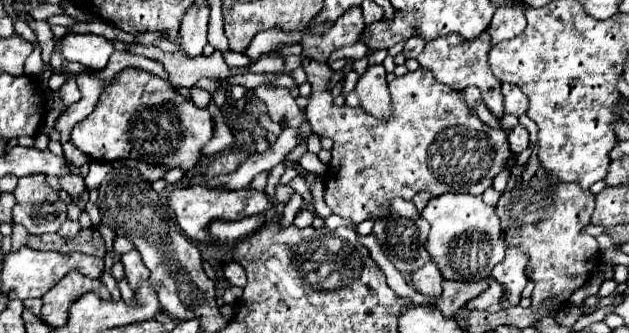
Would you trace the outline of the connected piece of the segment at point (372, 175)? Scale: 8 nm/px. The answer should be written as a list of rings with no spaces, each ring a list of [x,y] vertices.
[[[305,57],[301,67],[307,73],[307,79],[313,87],[309,105],[305,109],[305,117],[311,123],[313,133],[317,133],[319,137],[331,137],[335,143],[331,151],[333,159],[327,165],[327,173],[323,177],[325,203],[331,207],[335,215],[349,217],[355,223],[361,223],[365,219],[379,217],[379,213],[387,209],[387,201],[391,201],[391,197],[411,199],[419,191],[429,191],[433,197],[443,195],[443,193],[483,195],[483,191],[493,185],[493,177],[499,171],[503,171],[509,165],[509,159],[513,157],[509,143],[507,143],[507,131],[491,129],[489,125],[485,125],[467,107],[461,91],[455,91],[439,83],[433,77],[433,73],[427,69],[409,71],[407,75],[391,81],[389,91],[391,91],[393,119],[375,121],[361,107],[349,107],[349,105],[335,107],[333,105],[333,97],[327,91],[333,71],[329,69],[327,63],[319,63],[315,59]]]

